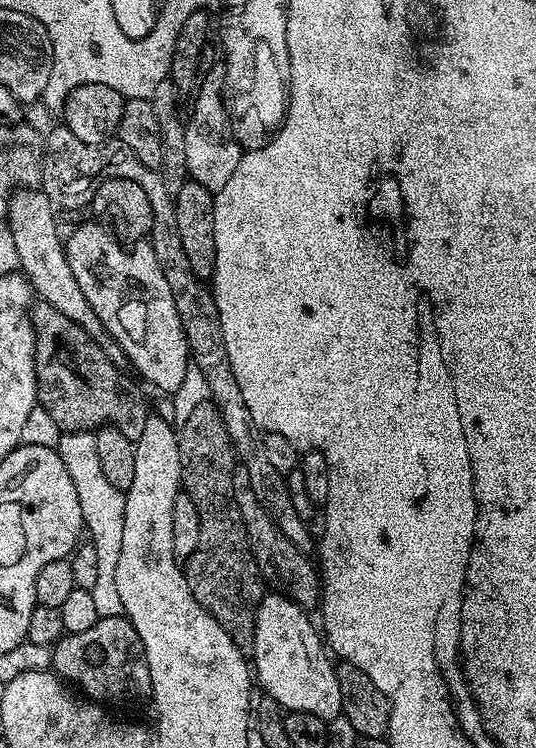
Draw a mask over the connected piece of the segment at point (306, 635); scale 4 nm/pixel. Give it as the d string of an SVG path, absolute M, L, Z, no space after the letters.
M266 594L256 611L250 660L259 687L288 712L305 712L329 721L342 712L333 657L307 611L279 594Z

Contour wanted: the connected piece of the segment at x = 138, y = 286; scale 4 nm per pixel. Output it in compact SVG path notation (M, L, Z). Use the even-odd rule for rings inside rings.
M103 223L100 224L80 224L69 236L67 233L66 255L78 290L82 290L94 314L98 314L105 333L124 351L127 363L136 367L135 375L141 381L149 380L160 392L176 392L183 386L188 368L190 372L190 357L178 310L174 310L174 294L170 294L162 266L158 266L151 243L136 242L125 246Z

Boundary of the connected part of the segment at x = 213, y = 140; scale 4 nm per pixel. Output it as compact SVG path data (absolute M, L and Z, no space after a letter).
M216 62L212 69L203 73L192 100L192 113L187 113L184 129L186 130L186 166L191 179L198 181L213 194L226 186L229 178L234 178L234 169L238 166L242 149L230 138L228 115L224 109L222 85L224 82L223 63Z

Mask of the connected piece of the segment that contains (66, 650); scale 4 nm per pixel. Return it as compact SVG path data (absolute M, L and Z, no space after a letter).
M125 615L100 617L94 626L90 626L90 630L82 630L82 634L69 632L61 636L52 648L51 671L61 681L72 686L77 684L87 699L104 706L120 704L123 700L140 700L143 696L145 699L152 695L150 670L142 638L138 638L138 630L134 630Z

